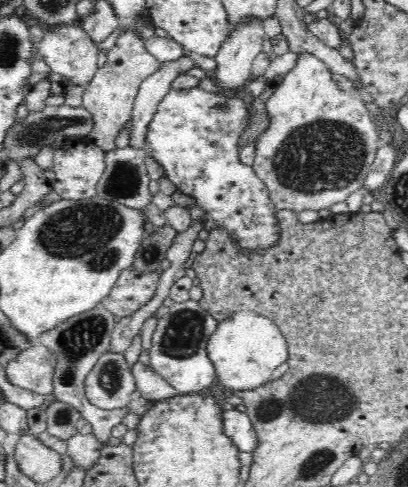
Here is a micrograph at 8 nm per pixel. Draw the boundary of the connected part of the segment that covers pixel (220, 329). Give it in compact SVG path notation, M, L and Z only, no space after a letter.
M240 311L220 321L205 340L205 356L212 363L214 377L230 391L248 391L270 381L273 371L287 354L287 342L277 326L255 312Z

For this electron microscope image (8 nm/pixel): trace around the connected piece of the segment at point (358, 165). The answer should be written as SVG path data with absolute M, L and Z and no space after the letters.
M298 54L296 64L284 74L280 84L273 84L273 91L264 100L266 128L253 141L254 175L261 180L267 191L267 200L273 210L319 211L331 208L346 199L363 184L369 168L380 147L377 126L362 98L344 89L332 80L327 65L313 54Z

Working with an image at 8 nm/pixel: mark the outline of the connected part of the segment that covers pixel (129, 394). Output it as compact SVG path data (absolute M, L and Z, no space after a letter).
M105 352L84 380L87 400L105 412L128 405L136 396L135 378L124 355Z

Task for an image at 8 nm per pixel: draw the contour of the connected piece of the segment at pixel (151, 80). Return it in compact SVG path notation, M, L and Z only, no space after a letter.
M186 57L164 62L156 72L147 76L134 95L128 122L128 146L134 150L143 150L146 144L148 124L152 120L157 102L170 90L171 80L184 72L196 68L196 62Z

